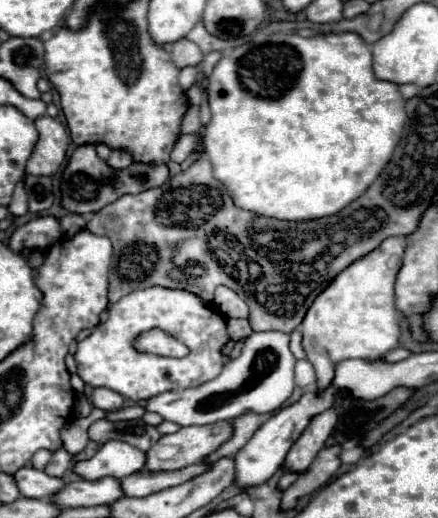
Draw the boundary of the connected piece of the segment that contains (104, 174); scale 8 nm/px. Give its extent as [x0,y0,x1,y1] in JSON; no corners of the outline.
[63,145,169,213]

